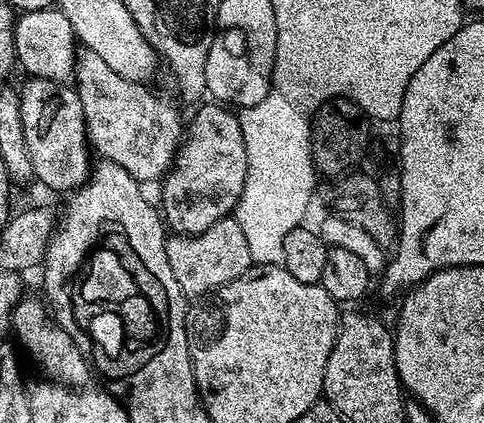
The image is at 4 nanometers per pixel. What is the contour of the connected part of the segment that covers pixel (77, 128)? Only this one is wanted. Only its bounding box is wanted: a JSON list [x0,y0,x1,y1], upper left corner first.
[19,77,91,193]

